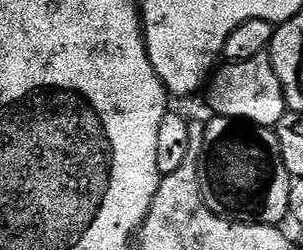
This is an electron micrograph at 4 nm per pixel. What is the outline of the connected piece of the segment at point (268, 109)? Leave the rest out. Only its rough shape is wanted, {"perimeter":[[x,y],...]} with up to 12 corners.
{"perimeter":[[268,54],[224,64],[207,103],[218,118],[273,129],[287,113]]}

